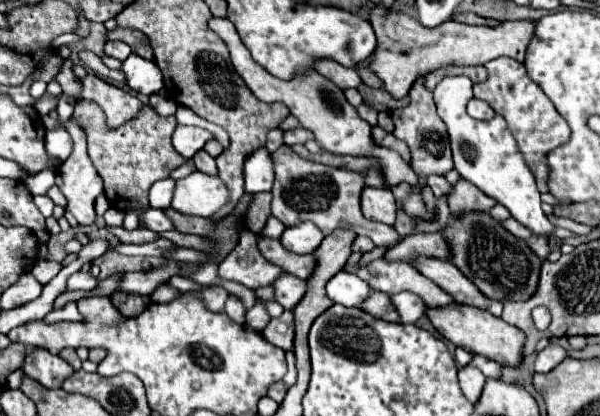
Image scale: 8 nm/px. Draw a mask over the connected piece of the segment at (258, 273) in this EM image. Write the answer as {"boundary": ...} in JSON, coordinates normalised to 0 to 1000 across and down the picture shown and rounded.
{"boundary":[[[408,553],[395,596],[365,635],[365,668],[392,673],[418,697],[432,688],[448,688],[462,673],[468,649],[445,630],[428,601],[428,567],[425,558]]]}

